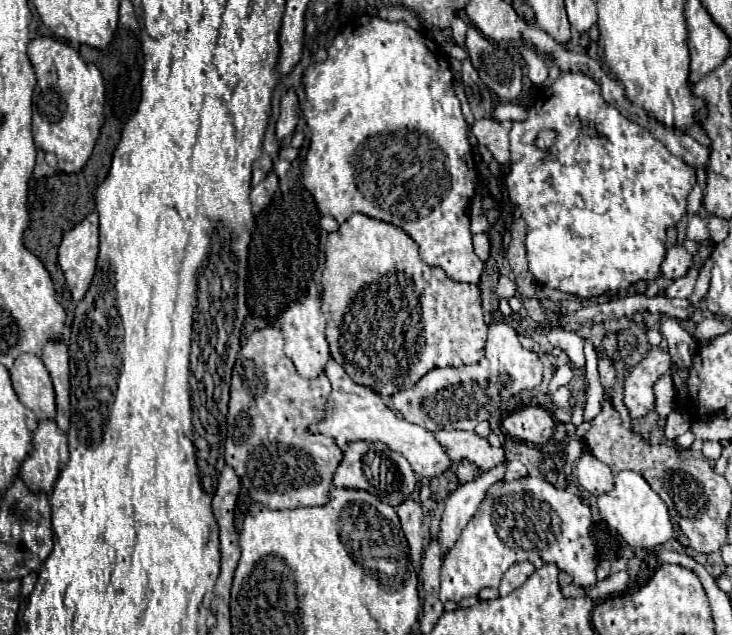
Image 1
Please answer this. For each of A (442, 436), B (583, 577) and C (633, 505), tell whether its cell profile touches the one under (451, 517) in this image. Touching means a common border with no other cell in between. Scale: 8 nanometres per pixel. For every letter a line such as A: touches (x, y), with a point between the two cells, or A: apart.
A: touches (492, 467)
B: touches (472, 516)
C: apart

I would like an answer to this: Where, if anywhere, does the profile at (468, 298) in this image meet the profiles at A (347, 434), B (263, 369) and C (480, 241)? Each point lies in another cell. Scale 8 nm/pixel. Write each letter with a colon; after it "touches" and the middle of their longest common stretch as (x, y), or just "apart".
A: touches (351, 378)
B: apart
C: apart

